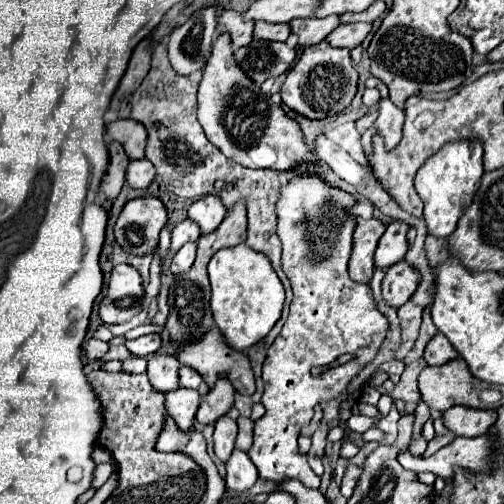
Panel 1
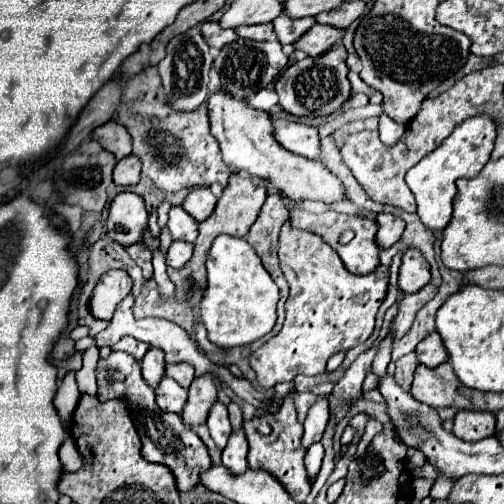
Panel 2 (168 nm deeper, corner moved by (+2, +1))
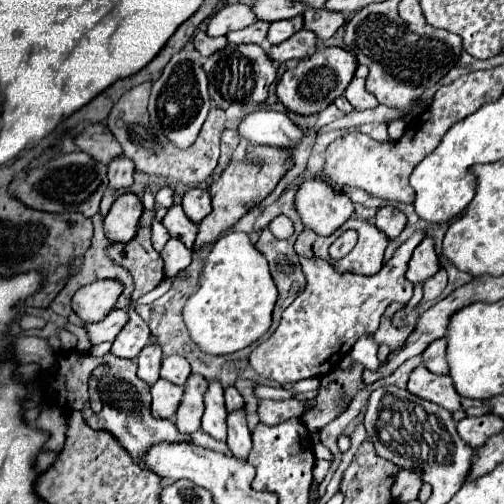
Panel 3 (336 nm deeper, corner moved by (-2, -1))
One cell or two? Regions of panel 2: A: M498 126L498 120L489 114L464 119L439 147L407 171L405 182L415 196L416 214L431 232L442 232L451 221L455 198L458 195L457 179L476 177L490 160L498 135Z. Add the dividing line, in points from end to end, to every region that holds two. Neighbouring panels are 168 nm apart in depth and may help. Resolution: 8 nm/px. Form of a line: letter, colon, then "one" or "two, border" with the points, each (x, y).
A: one

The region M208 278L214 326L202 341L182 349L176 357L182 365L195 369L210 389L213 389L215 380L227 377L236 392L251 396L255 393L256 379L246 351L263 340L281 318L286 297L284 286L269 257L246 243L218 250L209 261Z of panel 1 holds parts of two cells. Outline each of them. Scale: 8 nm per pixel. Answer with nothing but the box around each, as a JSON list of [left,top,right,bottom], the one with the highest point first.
[[208,243,286,353],[176,325,256,396]]

